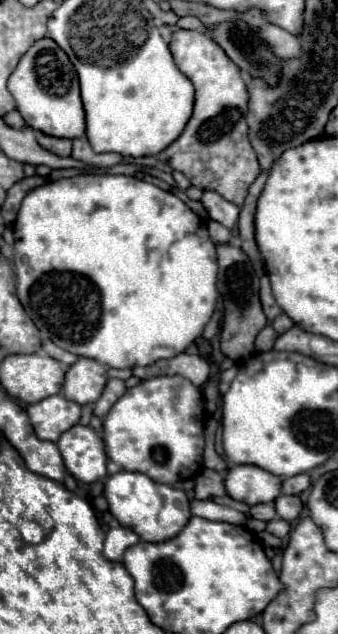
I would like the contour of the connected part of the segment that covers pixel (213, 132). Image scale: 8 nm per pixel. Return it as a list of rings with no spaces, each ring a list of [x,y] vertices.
[[[177,29],[171,37],[169,49],[179,71],[187,75],[195,87],[195,107],[179,139],[157,157],[169,163],[175,171],[181,171],[191,185],[203,191],[215,191],[223,199],[243,205],[247,189],[261,173],[261,167],[251,143],[247,141],[245,115],[249,93],[241,79],[241,71],[209,35],[199,31]]]

